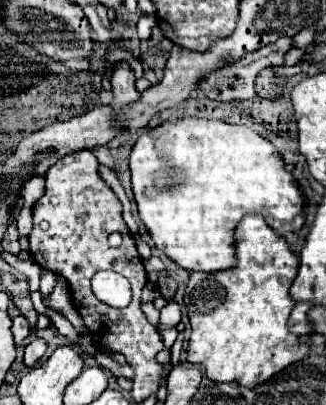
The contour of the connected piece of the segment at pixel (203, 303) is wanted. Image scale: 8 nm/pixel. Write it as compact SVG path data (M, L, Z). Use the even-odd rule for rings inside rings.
M247 215L247 217L243 217L243 221L235 229L235 251L237 251L237 265L233 269L219 271L219 273L197 273L197 271L193 271L191 277L189 277L189 283L185 287L185 307L187 307L187 315L189 315L189 323L191 323L191 337L189 337L189 345L187 345L187 361L193 363L193 365L201 365L205 369L207 379L211 379L211 381L237 383L241 387L251 389L251 387L257 387L259 383L265 383L267 379L271 379L271 375L283 371L287 365L305 359L309 355L309 345L299 343L299 337L289 333L289 327L287 327L289 313L295 307L295 301L289 295L289 287L291 287L291 283L293 283L293 279L297 275L297 267L299 267L297 255L289 249L289 243L285 239L279 239L279 235L265 223L263 217Z

